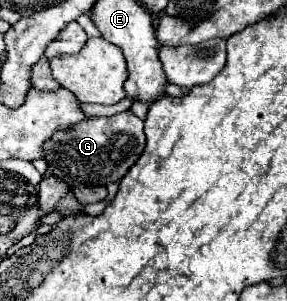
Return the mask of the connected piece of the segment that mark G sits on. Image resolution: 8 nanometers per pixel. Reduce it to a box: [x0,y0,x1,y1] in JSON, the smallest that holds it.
[46,109,146,187]

